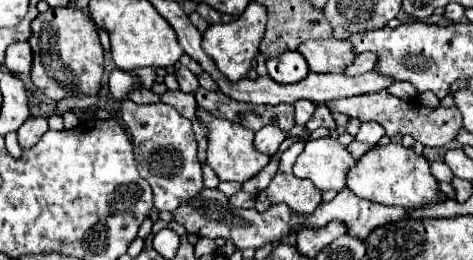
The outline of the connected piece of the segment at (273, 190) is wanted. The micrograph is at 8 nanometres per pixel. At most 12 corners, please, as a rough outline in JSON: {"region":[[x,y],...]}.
{"region":[[308,139],[282,153],[276,177],[256,195],[258,211],[288,203],[294,215],[310,215],[322,193],[298,179],[292,165]]}

